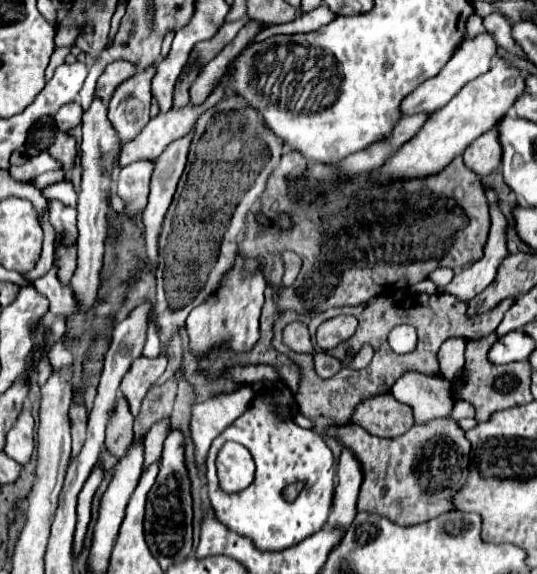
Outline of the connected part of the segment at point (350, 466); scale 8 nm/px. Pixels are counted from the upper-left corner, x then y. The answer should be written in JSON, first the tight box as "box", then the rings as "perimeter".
{"box":[328,450,362,532],"perimeter":[[[342,450],[338,462],[338,484],[334,490],[332,514],[328,516],[328,522],[338,522],[342,532],[348,530],[348,524],[356,516],[356,498],[360,484],[362,484],[362,470],[358,460],[348,450]]]}

